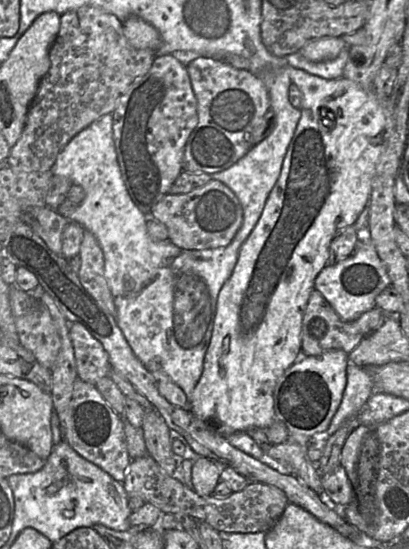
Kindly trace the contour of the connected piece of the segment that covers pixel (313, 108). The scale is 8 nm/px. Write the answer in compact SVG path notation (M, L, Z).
M284 60L284 67L292 83L296 84L302 92L301 118L288 146L280 176L267 198L261 217L249 237L242 244L234 270L218 294L214 326L210 344L204 357L202 375L189 402L189 411L211 430L223 437L228 437L235 432L246 432L252 427L269 427L275 421L273 391L282 374L302 356L302 319L310 294L314 290L315 278L327 265L332 240L344 228L354 225L361 212L368 206L376 168L389 138L389 110L386 108L385 102L373 90L363 88L358 83L344 77L339 79L321 78L289 65L286 60Z

